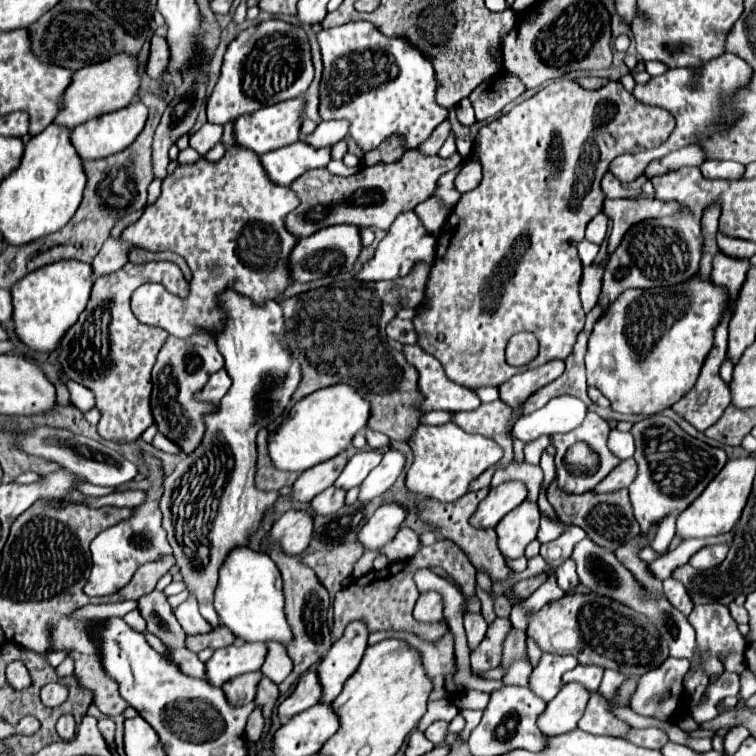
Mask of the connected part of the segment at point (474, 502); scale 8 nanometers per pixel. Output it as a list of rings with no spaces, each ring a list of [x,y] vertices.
[[[485,487],[485,489],[477,491],[477,493],[475,491],[473,493],[467,493],[465,497],[457,499],[453,503],[439,503],[435,499],[427,499],[425,497],[423,503],[421,503],[421,519],[427,521],[429,525],[433,525],[443,539],[451,539],[453,543],[457,543],[467,553],[467,557],[471,559],[471,563],[477,569],[487,571],[493,581],[499,581],[499,579],[507,579],[511,575],[511,571],[507,569],[505,559],[503,559],[501,551],[497,549],[497,533],[495,533],[495,529],[477,529],[477,527],[471,527],[471,523],[469,523],[471,515],[477,511],[479,501],[487,493],[489,493],[489,487]]]

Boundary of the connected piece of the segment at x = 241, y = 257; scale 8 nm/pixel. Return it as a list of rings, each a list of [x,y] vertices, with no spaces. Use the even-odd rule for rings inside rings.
[[[237,145],[227,149],[219,163],[199,159],[193,165],[177,165],[173,175],[163,179],[163,193],[157,203],[147,205],[141,219],[129,225],[119,239],[109,237],[105,241],[93,259],[93,271],[99,277],[121,269],[133,247],[179,253],[193,273],[189,297],[179,299],[167,293],[163,285],[141,285],[131,297],[133,315],[141,323],[161,327],[181,339],[199,329],[217,335],[227,319],[219,303],[221,291],[233,289],[253,303],[265,305],[269,299],[279,299],[293,283],[289,279],[289,251],[293,251],[297,237],[287,231],[285,217],[297,205],[295,191],[273,183],[261,167],[261,157]]]

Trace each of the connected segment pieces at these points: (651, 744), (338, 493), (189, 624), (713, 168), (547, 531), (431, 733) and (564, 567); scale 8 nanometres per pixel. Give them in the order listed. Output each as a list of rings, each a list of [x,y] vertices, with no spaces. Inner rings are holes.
[[[647,727],[647,729],[633,729],[623,739],[629,739],[631,743],[637,743],[637,745],[643,745],[643,747],[649,747],[649,749],[661,749],[667,743],[669,737],[663,729]]]
[[[329,487],[325,491],[321,491],[317,497],[313,497],[311,501],[311,509],[319,515],[329,515],[335,513],[337,509],[341,509],[345,505],[345,489],[337,489],[337,487]]]
[[[189,595],[189,599],[177,607],[177,621],[181,623],[185,633],[209,633],[213,629],[201,617],[199,607],[197,607],[197,599],[193,595]]]
[[[707,161],[699,169],[707,179],[741,179],[745,173],[745,167],[735,161]]]
[[[541,517],[541,527],[539,527],[539,533],[537,533],[537,539],[539,539],[541,543],[553,541],[553,539],[557,539],[565,529],[567,529],[565,523],[561,523],[561,521],[551,521],[551,519],[547,519],[547,517]]]
[[[435,721],[433,725],[429,725],[429,727],[425,729],[425,737],[427,737],[433,745],[443,743],[445,737],[447,737],[447,725],[449,725],[449,723],[445,723],[445,721]]]
[[[567,559],[565,563],[561,563],[561,565],[555,569],[555,577],[557,577],[557,585],[559,585],[563,591],[573,589],[573,587],[579,583],[577,573],[575,573],[575,563],[573,563],[573,559]]]

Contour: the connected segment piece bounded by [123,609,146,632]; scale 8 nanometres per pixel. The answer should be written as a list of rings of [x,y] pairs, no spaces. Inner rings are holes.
[[[137,609],[131,611],[131,613],[127,613],[123,619],[125,619],[135,631],[144,632],[146,630],[146,622]]]

